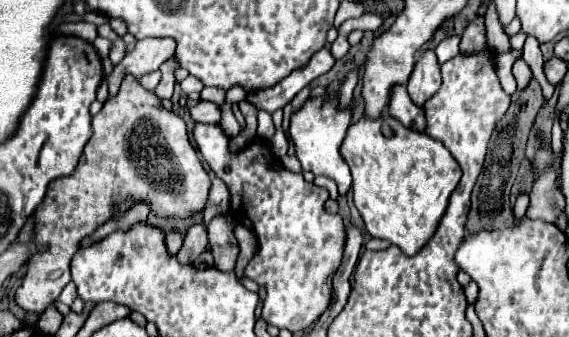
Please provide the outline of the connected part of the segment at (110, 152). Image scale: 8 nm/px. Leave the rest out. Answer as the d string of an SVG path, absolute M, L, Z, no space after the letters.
M132 75L124 79L118 95L108 99L102 111L94 115L92 129L94 135L86 143L74 173L54 179L48 185L42 205L36 209L34 241L48 243L50 249L42 255L32 255L32 259L28 261L28 273L16 291L16 303L26 311L42 313L50 303L58 299L62 289L70 283L70 261L80 249L82 239L90 237L108 219L124 215L140 203L148 203L150 213L154 213L156 217L188 219L194 215L202 215L206 209L212 181L202 161L198 159L196 149L190 145L184 119L172 111L166 111L160 99L152 91L146 91L136 79L132 79Z

